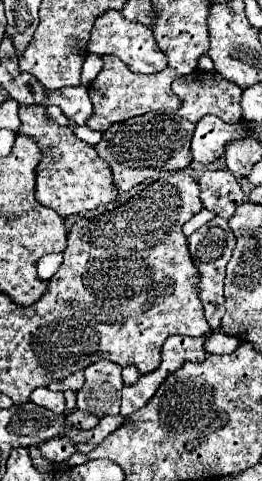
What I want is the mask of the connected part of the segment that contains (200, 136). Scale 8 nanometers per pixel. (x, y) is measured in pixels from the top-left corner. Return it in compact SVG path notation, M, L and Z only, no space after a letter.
M203 116L191 138L191 156L195 162L211 164L221 158L223 146L233 138L245 138L245 130L239 124L227 124L217 116Z

